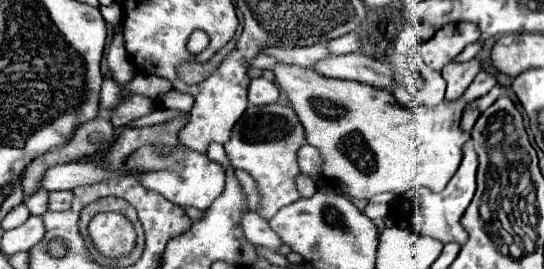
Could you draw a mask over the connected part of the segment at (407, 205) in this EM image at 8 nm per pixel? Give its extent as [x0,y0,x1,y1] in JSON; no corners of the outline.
[396,140,478,246]

